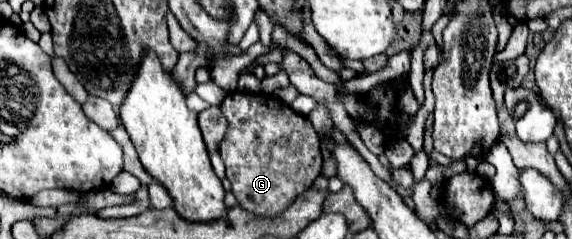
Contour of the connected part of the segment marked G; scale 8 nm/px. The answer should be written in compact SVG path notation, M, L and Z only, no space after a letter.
M228 93L226 95L226 99L222 101L222 105L220 105L220 109L222 109L222 113L224 113L224 117L228 119L228 131L226 131L226 137L224 137L224 141L220 143L220 157L222 157L222 161L224 161L224 165L226 165L226 177L228 177L228 181L232 183L232 193L234 193L234 197L238 199L238 205L244 209L244 211L248 211L248 213L254 213L254 215L258 215L258 217L278 217L278 215L282 215L284 211L286 211L286 207L288 205L292 205L294 203L294 199L300 195L300 193L304 193L308 187L312 187L312 183L314 183L314 179L320 175L320 167L322 167L322 155L320 155L320 139L318 139L318 135L316 135L316 131L314 131L314 127L312 127L312 123L308 121L308 117L304 117L304 115L300 115L300 113L296 113L292 107L288 107L288 105L280 105L280 101L276 101L272 95L270 95L270 107L266 107L266 109L270 109L270 113L266 113L266 117L262 115L262 117L256 117L258 115L258 111L262 111L264 107L256 107L256 103L254 105L248 105L246 101L240 101L240 97L246 97L246 95L240 95L240 93Z

